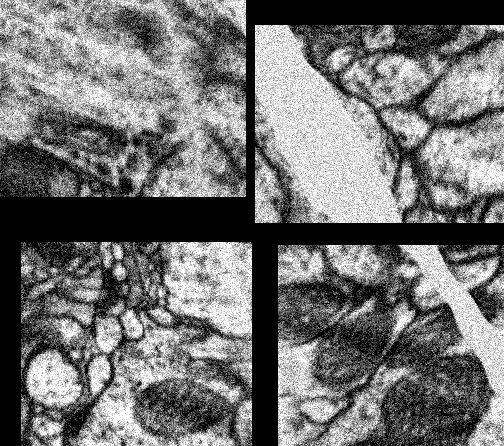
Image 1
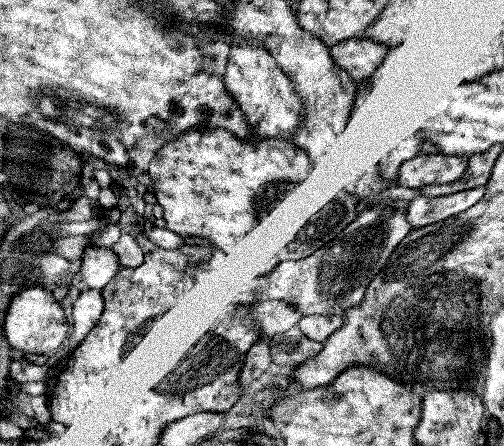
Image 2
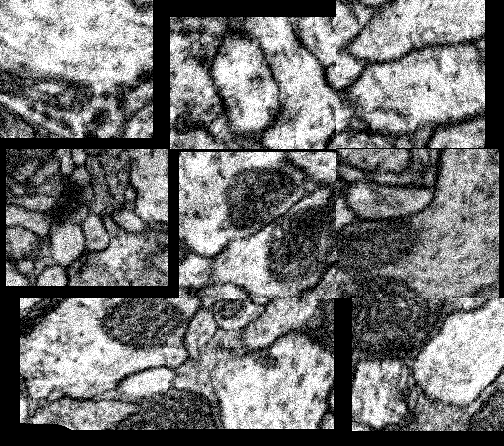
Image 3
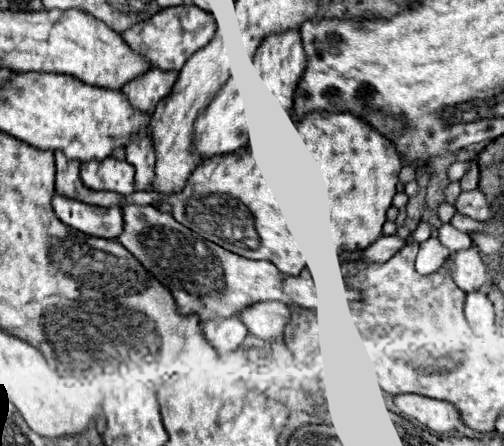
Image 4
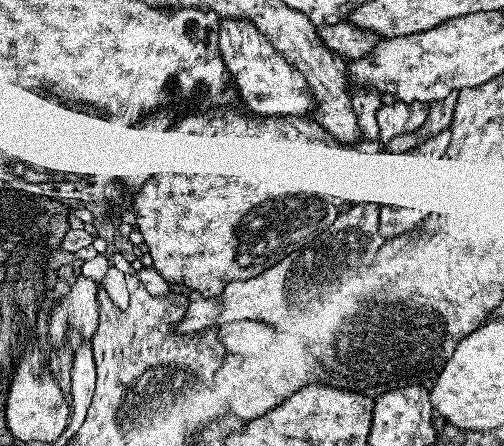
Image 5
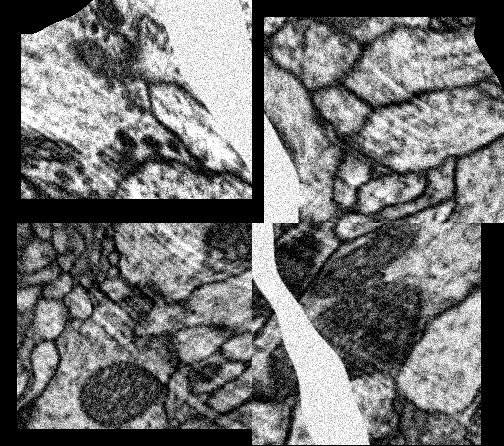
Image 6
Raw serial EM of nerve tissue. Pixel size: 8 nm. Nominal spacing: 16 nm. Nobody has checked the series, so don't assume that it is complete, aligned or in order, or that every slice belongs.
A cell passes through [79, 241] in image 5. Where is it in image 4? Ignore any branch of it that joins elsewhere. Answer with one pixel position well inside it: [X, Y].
[472, 203]

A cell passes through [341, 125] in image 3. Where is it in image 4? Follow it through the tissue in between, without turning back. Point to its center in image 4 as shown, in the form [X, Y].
[141, 153]

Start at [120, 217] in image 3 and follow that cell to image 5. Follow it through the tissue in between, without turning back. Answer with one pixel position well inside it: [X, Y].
[150, 279]

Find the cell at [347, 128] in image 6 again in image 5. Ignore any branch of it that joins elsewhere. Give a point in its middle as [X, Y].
[349, 43]

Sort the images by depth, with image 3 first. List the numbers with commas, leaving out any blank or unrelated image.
3, 1, 2, 6, 4, 5

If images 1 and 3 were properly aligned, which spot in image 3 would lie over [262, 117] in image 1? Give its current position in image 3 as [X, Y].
[273, 31]

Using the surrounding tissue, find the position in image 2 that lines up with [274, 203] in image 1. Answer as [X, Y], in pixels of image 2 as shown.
[288, 108]

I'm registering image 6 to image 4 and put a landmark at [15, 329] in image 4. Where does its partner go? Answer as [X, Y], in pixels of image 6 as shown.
[450, 301]

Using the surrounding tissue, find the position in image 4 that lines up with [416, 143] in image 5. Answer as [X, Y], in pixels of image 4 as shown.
[89, 201]

